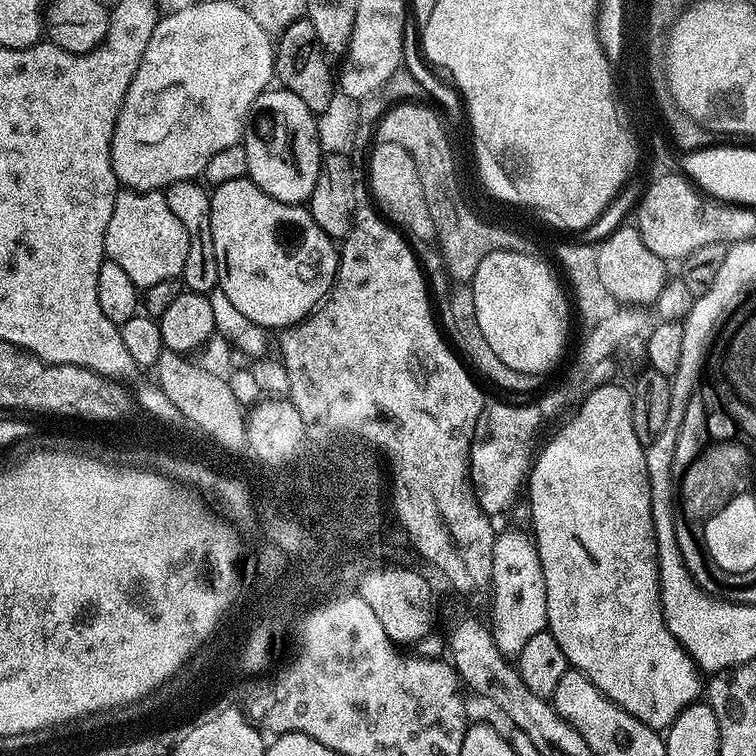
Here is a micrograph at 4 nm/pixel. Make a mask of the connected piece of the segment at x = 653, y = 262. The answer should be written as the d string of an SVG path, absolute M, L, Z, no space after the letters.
M635 226L616 228L599 245L597 254L598 276L612 298L621 305L632 304L646 306L656 301L666 281L665 261L661 260L646 242L642 242L640 229Z

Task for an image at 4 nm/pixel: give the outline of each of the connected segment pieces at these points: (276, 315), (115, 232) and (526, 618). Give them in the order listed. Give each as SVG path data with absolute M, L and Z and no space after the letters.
M250 179L222 182L211 189L210 238L214 238L218 287L226 292L235 308L264 329L283 330L299 324L331 293L336 283L338 248L332 237L314 222L307 207L278 202Z
M133 188L117 191L114 214L110 214L110 226L106 226L104 254L126 270L137 289L147 290L154 282L179 278L186 266L186 250L190 250L186 226L170 210L163 191L135 192Z
M512 532L493 539L491 558L492 620L495 644L507 656L517 656L530 638L547 629L545 576L533 541Z

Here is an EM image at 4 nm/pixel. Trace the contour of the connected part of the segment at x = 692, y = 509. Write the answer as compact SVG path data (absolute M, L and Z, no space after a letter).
M716 442L705 445L694 462L681 473L678 482L678 506L691 531L698 532L723 502L747 493L754 478L754 460L749 450L736 442Z

